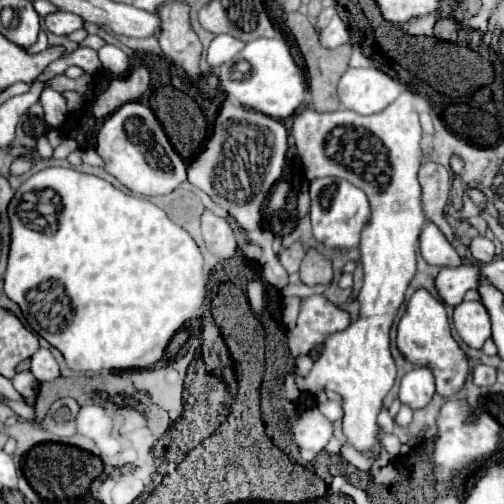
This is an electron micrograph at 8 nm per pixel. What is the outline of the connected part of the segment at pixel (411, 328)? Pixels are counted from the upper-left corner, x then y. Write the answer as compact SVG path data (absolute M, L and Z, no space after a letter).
M419 289L407 303L407 313L401 317L397 327L397 349L401 355L417 365L425 365L433 371L435 387L441 397L453 397L463 389L467 377L471 375L467 355L459 347L459 343L451 335L449 317L445 313L445 305L431 297L427 291Z

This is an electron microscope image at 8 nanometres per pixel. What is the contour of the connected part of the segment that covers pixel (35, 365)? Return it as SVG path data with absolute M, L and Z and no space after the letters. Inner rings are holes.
M39 349L31 357L31 373L39 381L53 381L59 377L59 365L55 357L49 353L49 349Z

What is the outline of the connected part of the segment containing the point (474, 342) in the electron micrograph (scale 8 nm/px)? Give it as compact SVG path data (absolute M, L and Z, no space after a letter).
M463 301L453 311L453 325L459 337L473 349L481 349L491 337L489 313L481 301Z

